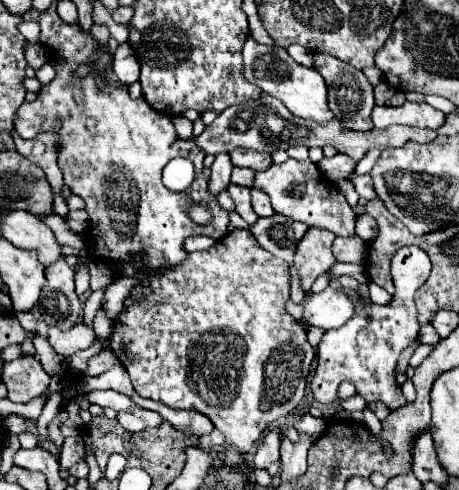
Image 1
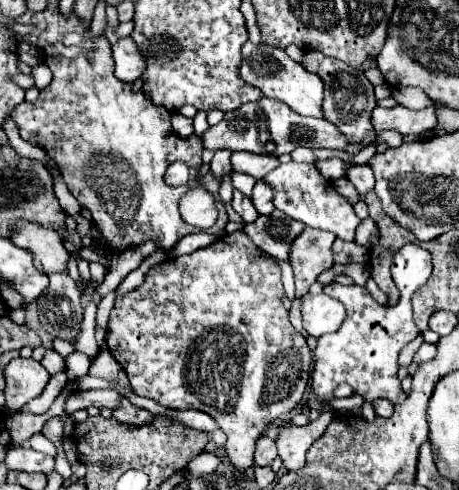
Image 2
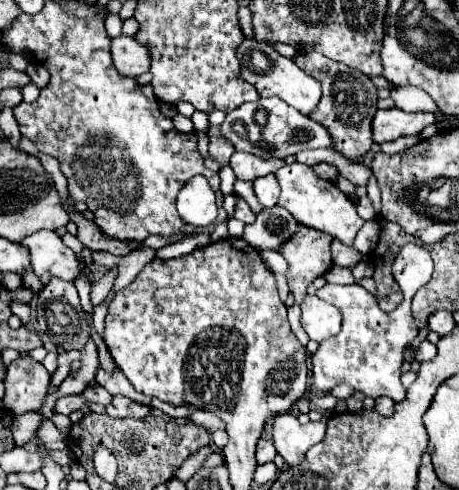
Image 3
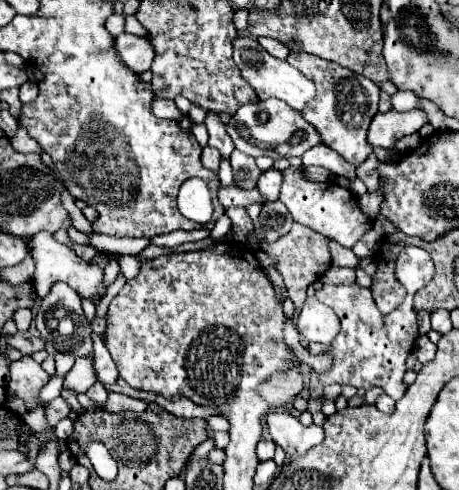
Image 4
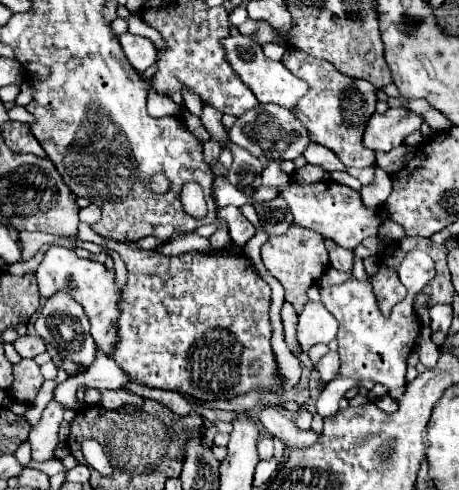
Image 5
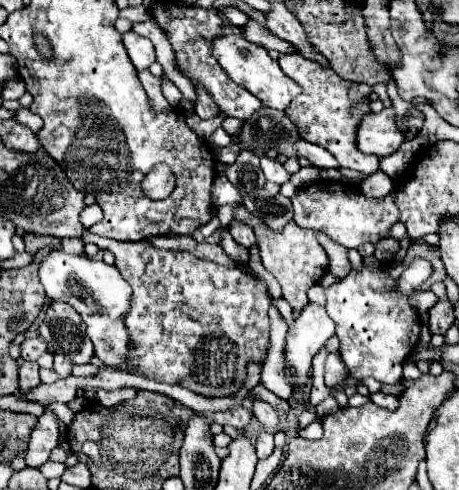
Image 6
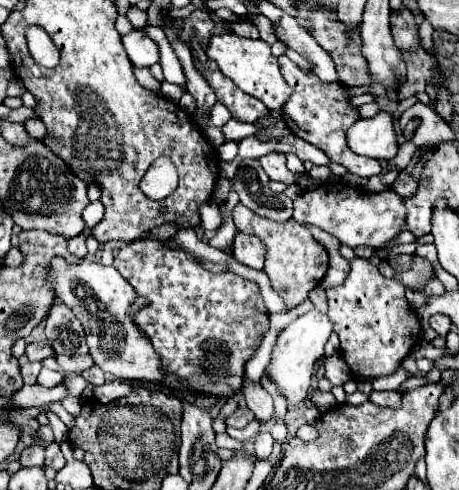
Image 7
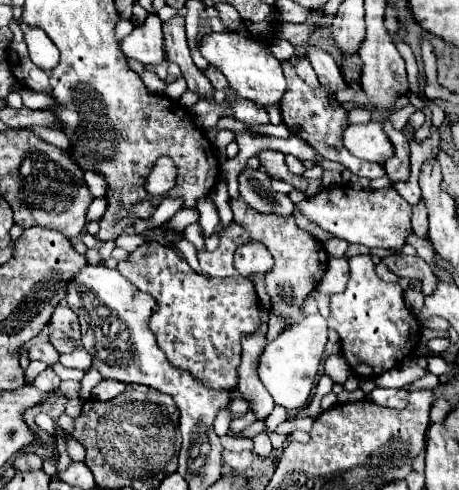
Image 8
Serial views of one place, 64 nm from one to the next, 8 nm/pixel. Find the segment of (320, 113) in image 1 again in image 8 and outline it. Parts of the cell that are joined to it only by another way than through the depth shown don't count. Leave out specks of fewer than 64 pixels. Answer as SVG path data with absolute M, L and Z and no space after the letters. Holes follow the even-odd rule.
M208 32L200 36L200 54L212 64L216 66L228 80L230 90L238 96L238 98L246 98L252 100L256 104L276 104L280 102L280 98L286 92L286 80L282 74L282 66L280 62L272 56L270 48L260 44L258 40L240 36L240 34L232 34L232 32Z

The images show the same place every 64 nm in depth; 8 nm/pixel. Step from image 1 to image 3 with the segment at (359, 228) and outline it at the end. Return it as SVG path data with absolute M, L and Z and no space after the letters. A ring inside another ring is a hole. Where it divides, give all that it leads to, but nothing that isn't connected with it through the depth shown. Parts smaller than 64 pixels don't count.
M368 220L364 224L364 228L358 232L356 240L354 240L354 248L360 252L360 254L370 254L376 244L378 244L378 238L380 238L380 228L374 220Z

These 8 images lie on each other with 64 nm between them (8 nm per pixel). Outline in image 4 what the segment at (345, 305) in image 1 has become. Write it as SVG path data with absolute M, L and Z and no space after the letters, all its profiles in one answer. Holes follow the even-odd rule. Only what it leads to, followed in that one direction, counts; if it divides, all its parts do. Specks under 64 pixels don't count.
M306 298L304 308L298 316L298 332L308 342L330 344L340 332L340 320L332 308L324 306L316 298Z

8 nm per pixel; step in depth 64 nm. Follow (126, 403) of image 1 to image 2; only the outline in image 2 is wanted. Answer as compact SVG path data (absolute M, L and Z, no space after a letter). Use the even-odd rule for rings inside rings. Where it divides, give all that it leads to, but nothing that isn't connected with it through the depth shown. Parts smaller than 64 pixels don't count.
M80 390L74 392L66 398L66 414L72 414L80 408L88 408L88 406L96 406L96 408L116 408L120 400L120 394L116 394L114 390Z

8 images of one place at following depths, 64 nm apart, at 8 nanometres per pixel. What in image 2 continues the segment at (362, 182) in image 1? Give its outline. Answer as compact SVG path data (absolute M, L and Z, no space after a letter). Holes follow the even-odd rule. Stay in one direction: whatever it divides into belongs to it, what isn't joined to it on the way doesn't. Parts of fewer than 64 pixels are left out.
M350 164L346 168L346 178L356 186L356 190L360 194L368 194L374 188L374 174L372 174L372 168L368 164L364 164L364 166Z

